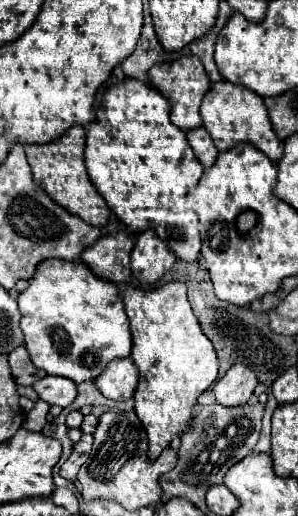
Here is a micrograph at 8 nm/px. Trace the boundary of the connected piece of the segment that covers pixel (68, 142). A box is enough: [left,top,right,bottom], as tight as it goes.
[24,126,110,228]

